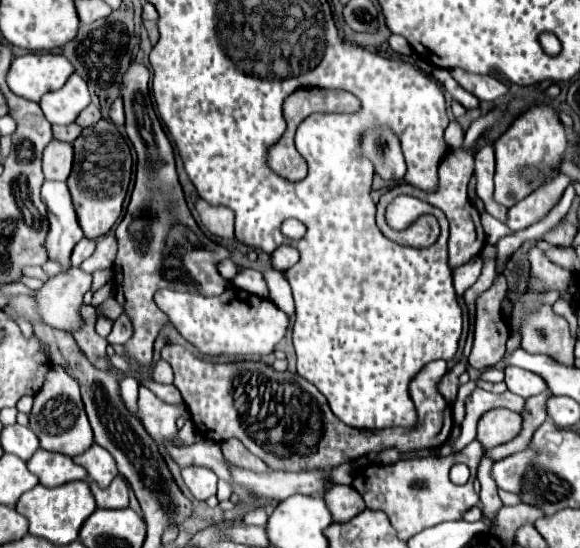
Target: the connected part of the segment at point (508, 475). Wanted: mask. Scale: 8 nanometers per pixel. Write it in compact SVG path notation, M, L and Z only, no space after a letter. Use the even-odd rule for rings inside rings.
M527 447L525 451L515 453L513 457L505 457L501 461L497 461L493 465L493 471L491 471L495 481L497 481L497 487L505 489L505 491L511 491L515 495L521 495L525 469L533 461L533 457L537 457L537 449Z

